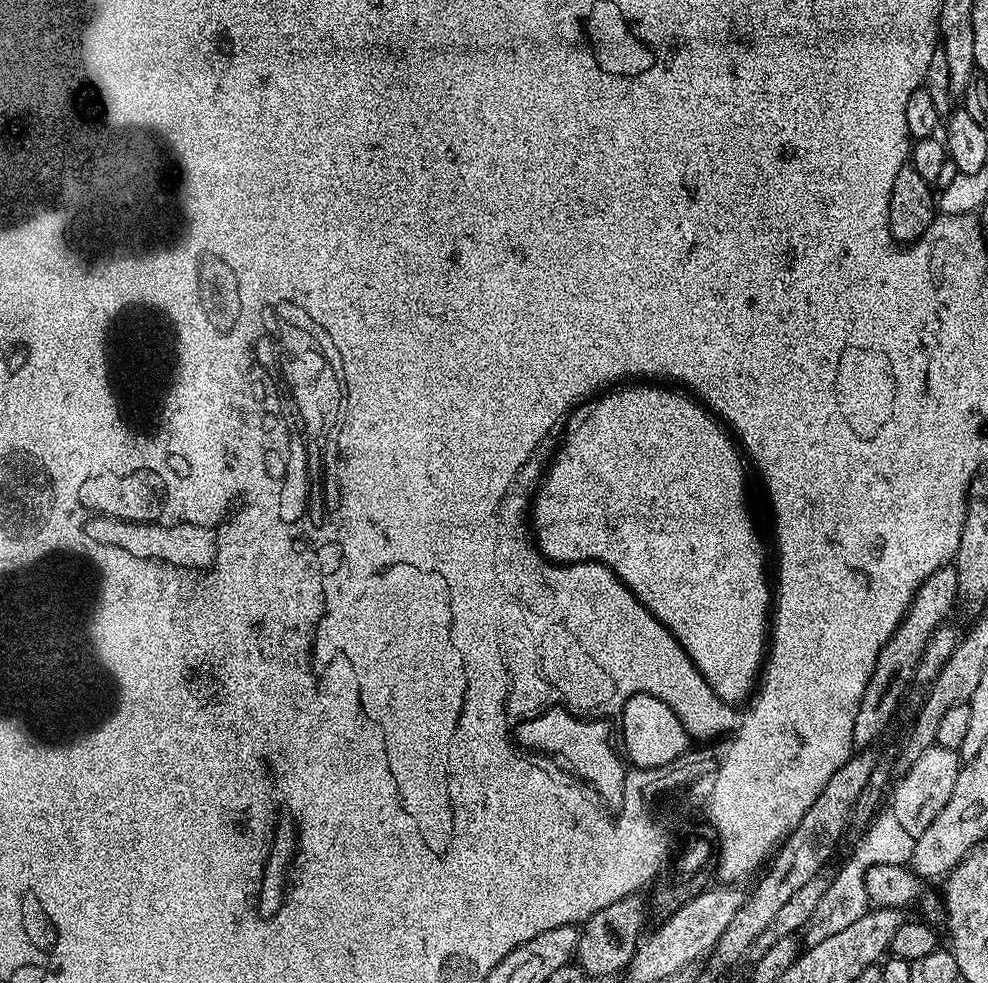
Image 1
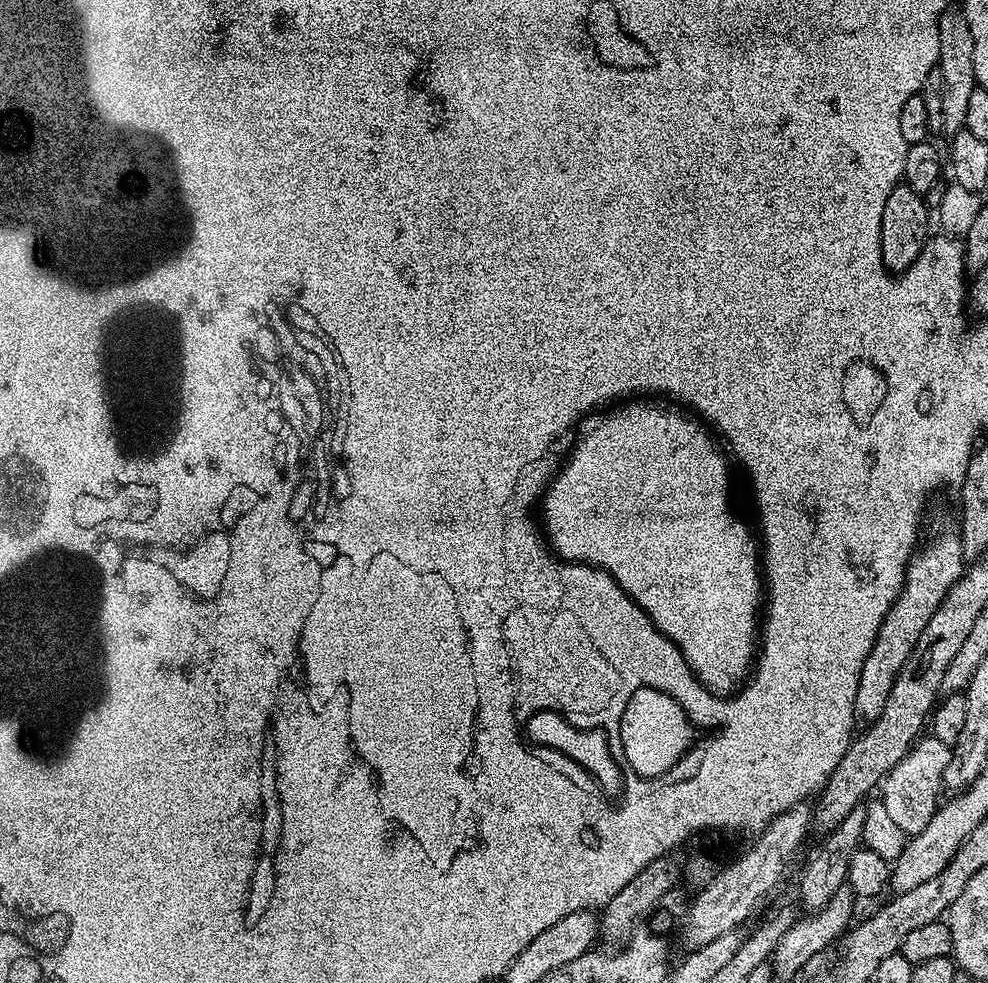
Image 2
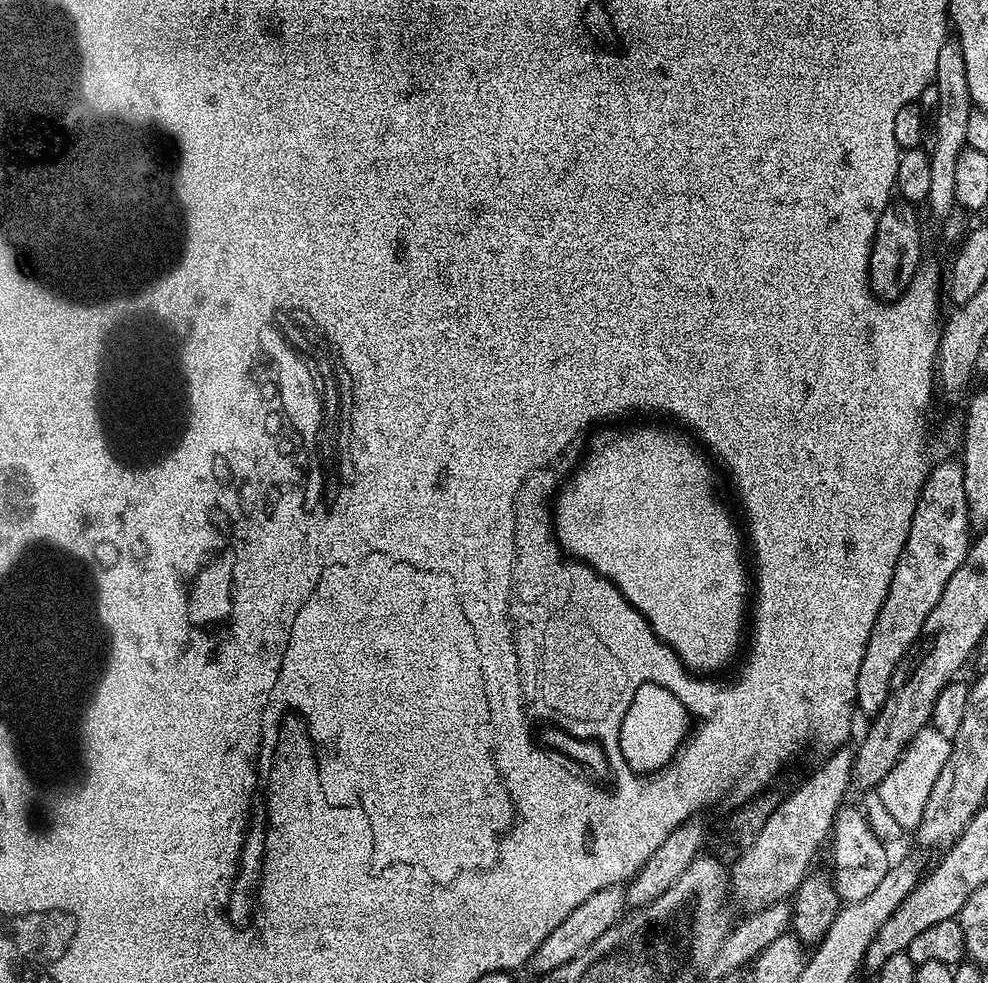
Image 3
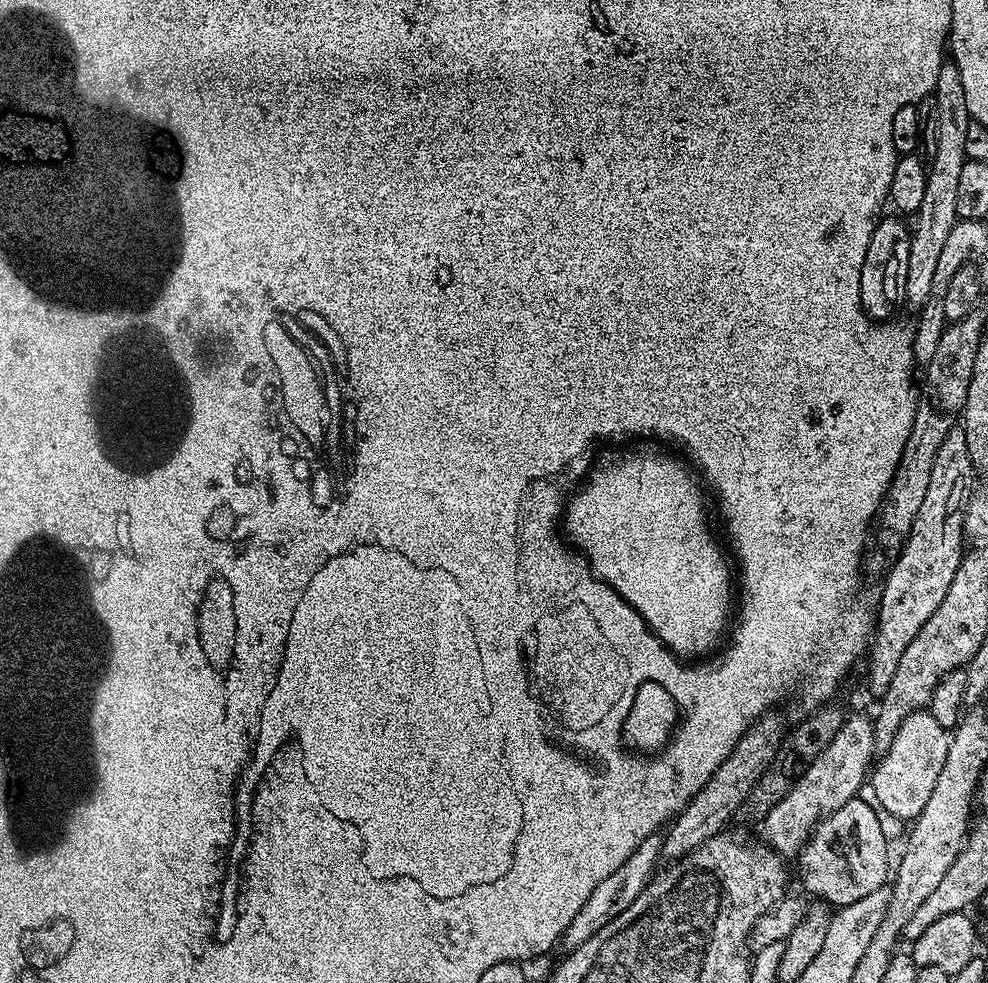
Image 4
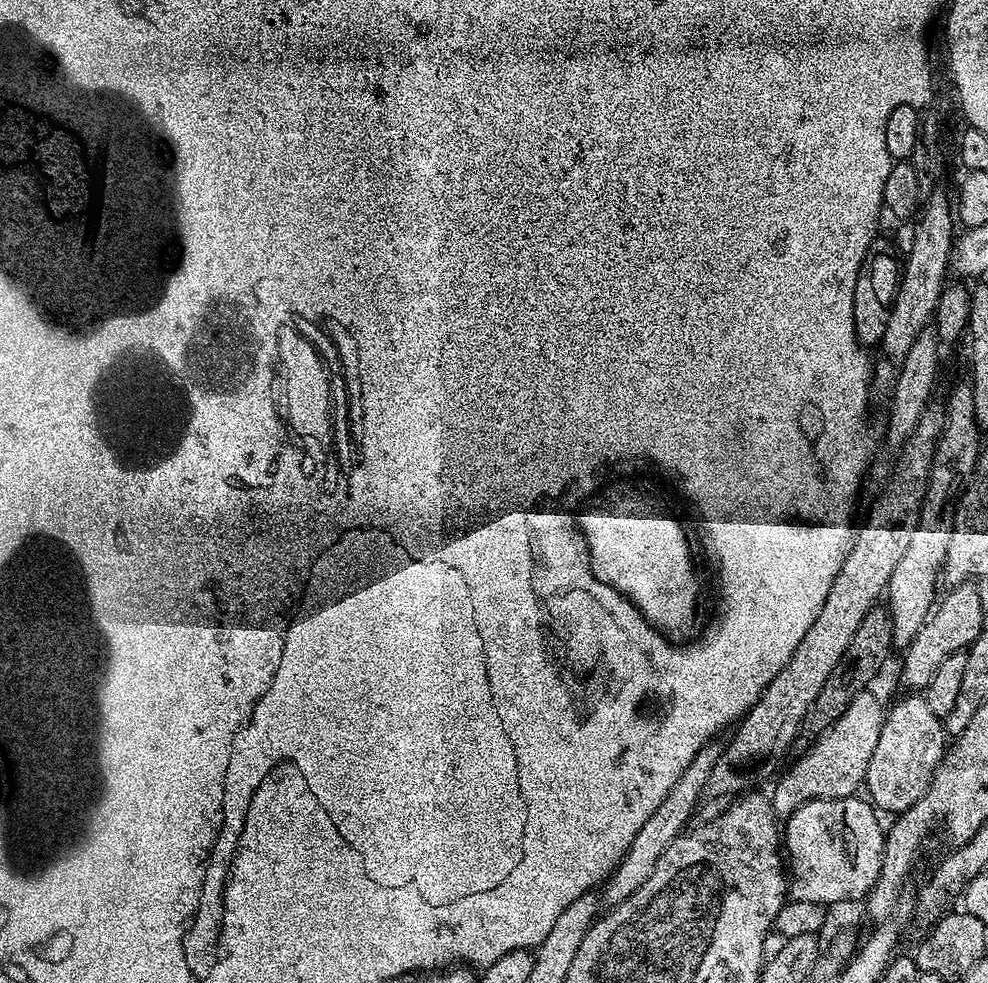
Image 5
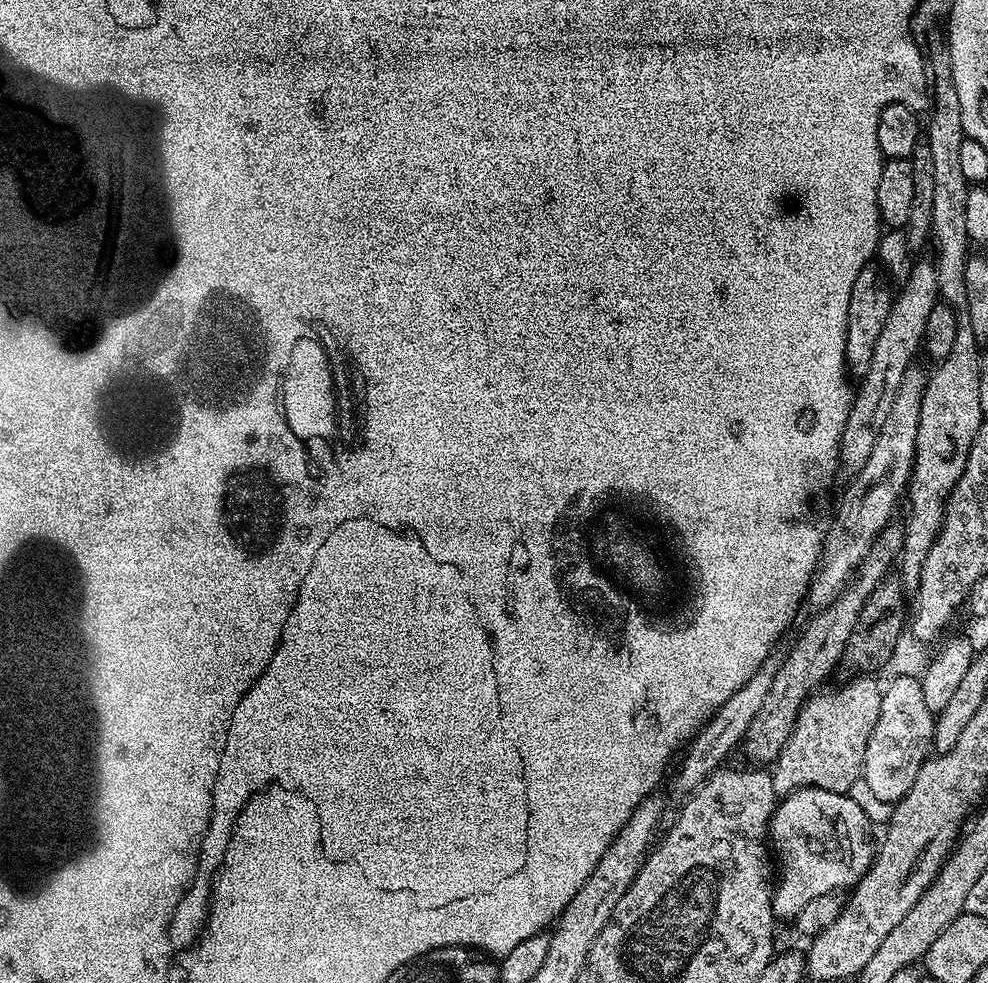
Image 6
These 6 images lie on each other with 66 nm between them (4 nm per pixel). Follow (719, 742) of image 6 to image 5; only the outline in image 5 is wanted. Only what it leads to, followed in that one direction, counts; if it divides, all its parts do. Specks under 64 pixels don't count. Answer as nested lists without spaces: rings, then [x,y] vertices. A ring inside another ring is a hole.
[[[716,742],[702,746],[702,750],[698,750],[698,754],[694,756],[694,762],[690,762],[690,766],[684,771],[682,778],[678,778],[678,782],[674,782],[674,790],[670,790],[670,794],[666,794],[662,806],[658,806],[658,810],[654,810],[654,814],[650,814],[650,818],[646,818],[646,826],[642,826],[642,830],[638,830],[630,850],[603,883],[603,903],[605,900],[608,906],[615,906],[626,902],[632,897],[634,890],[638,890],[638,886],[642,886],[642,882],[646,882],[646,878],[650,878],[650,874],[654,874],[654,866],[658,866],[658,858],[662,858],[666,846],[670,846],[670,842],[674,842],[674,838],[685,831],[689,825],[690,819],[688,820],[688,818],[696,803],[699,802],[700,796],[705,795],[704,787],[710,778],[710,770],[714,770],[714,762],[718,762],[721,751],[721,745]]]

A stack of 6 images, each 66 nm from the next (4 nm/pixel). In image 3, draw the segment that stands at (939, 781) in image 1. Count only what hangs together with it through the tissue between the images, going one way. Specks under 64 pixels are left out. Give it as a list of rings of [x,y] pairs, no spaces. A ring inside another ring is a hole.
[[[929,726],[918,730],[890,774],[882,778],[878,785],[881,804],[902,830],[915,830],[922,822],[922,813],[926,810],[926,801],[930,799],[930,790],[938,774],[942,774],[942,766],[946,766],[946,758],[950,758],[951,749],[951,740],[946,738],[946,734],[938,734],[936,728]]]

